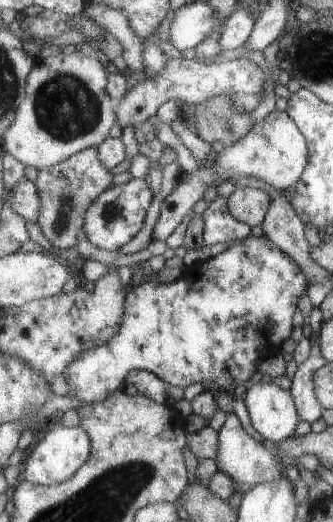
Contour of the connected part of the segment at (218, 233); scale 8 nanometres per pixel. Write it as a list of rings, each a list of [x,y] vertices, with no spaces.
[[[217,195],[203,212],[206,244],[223,244],[229,240],[244,240],[250,236],[252,226],[233,216],[228,200],[229,195]]]

